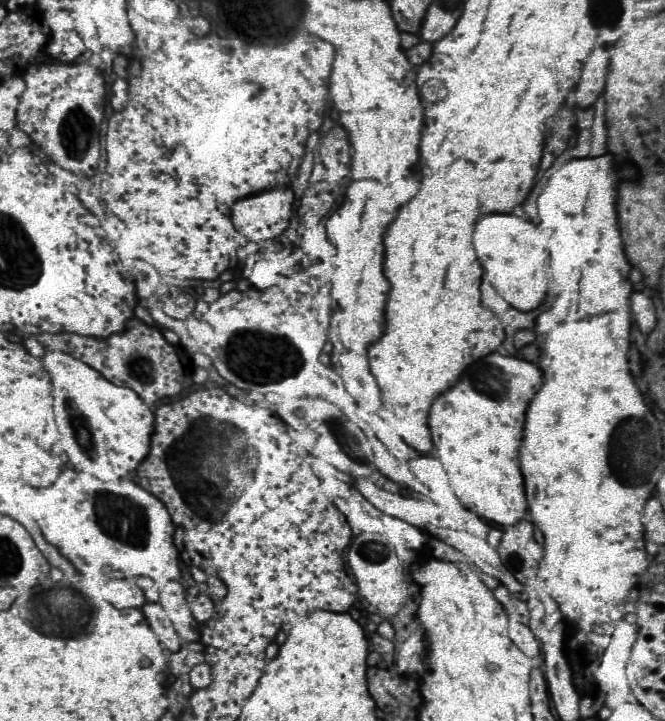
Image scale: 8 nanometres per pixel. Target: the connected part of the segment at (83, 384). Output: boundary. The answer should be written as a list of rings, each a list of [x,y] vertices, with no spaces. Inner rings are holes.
[[[47,350],[43,356],[43,366],[51,376],[55,400],[57,400],[57,418],[63,432],[63,438],[77,438],[79,444],[89,440],[89,446],[75,446],[71,462],[75,466],[83,466],[89,462],[91,474],[101,480],[119,480],[135,472],[135,468],[145,460],[149,454],[151,434],[155,416],[151,408],[127,386],[117,386],[101,374],[87,366],[85,362],[65,354],[65,352],[51,352]],[[87,432],[87,438],[81,434]]]

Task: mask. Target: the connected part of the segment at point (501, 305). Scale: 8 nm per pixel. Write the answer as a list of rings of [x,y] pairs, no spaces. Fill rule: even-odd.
[[[487,282],[481,284],[481,304],[485,308],[489,308],[491,312],[495,312],[495,314],[499,314],[499,312],[503,312],[503,310],[509,308],[509,304]]]

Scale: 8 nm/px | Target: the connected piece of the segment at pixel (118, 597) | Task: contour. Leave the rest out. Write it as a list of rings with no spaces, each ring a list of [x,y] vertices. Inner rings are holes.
[[[109,580],[103,586],[103,598],[111,602],[115,608],[141,608],[145,604],[145,596],[141,588],[133,580]]]

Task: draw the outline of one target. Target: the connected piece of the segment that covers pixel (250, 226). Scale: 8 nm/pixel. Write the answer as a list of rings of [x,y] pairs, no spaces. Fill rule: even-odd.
[[[275,188],[255,196],[247,196],[233,204],[231,222],[251,242],[277,238],[289,226],[293,212],[293,190]]]

